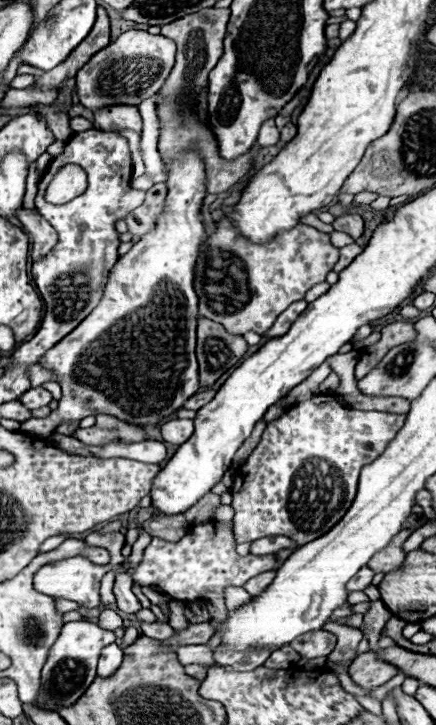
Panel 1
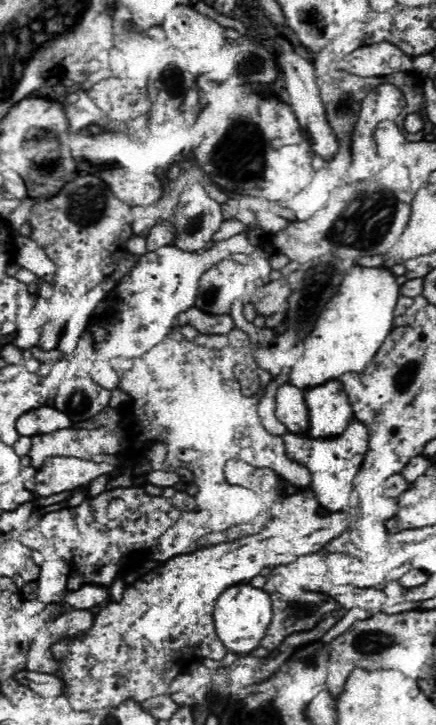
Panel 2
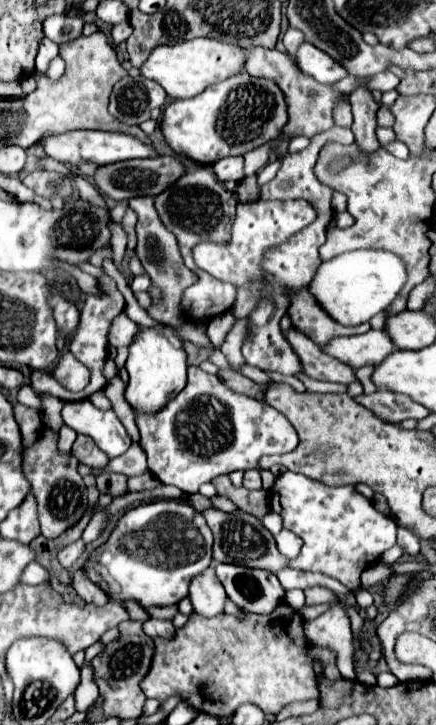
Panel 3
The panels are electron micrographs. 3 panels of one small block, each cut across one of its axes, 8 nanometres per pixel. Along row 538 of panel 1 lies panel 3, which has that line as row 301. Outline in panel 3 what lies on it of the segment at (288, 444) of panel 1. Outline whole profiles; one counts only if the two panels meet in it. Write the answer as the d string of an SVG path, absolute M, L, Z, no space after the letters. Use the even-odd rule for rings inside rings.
M286 200L286 202L246 202L238 204L238 214L232 226L232 240L228 246L218 246L212 242L202 242L194 248L194 260L196 264L216 276L218 280L232 282L238 288L238 298L232 308L232 314L236 318L246 318L250 310L256 306L262 290L262 254L270 246L286 242L292 234L308 226L316 218L316 212L312 206L304 200ZM308 288L294 294L288 312L290 312L290 318L292 318L292 326L298 328L300 332L304 332L318 346L324 346L332 336L354 336L354 334L362 334L362 332L370 330L370 324L346 328L346 326L340 326L338 322L334 322L316 304L316 300L308 292Z

